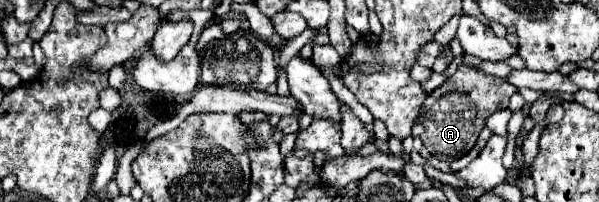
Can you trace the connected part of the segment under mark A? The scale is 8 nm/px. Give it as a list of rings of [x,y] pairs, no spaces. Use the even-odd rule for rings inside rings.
[[[460,65],[460,69],[444,85],[426,95],[424,107],[420,109],[420,115],[412,127],[412,135],[420,137],[432,155],[452,163],[474,147],[480,131],[486,125],[486,117],[490,117],[494,111],[506,109],[514,93],[516,87],[504,77],[488,75],[470,65]]]

